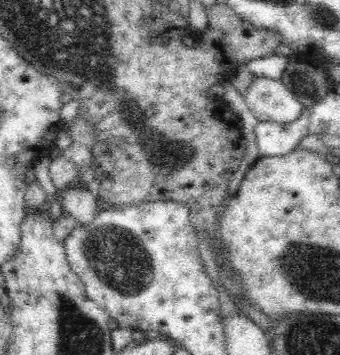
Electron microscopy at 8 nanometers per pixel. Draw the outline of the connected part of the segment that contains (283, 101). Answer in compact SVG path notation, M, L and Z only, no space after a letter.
M254 76L244 99L259 121L289 123L296 120L304 108L304 104L280 79Z

